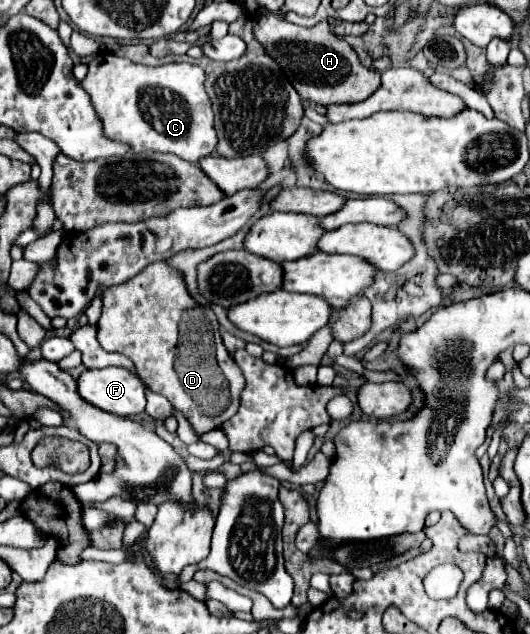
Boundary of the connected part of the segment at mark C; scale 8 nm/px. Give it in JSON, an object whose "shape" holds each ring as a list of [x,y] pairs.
{"shape":[[[109,52],[97,54],[89,62],[89,72],[81,82],[83,90],[91,96],[97,114],[103,120],[105,134],[111,140],[121,140],[131,144],[133,152],[171,152],[187,162],[199,162],[215,152],[217,148],[217,134],[213,128],[213,108],[209,104],[209,96],[203,88],[205,72],[187,62],[173,62],[165,66],[141,66],[131,62],[129,58],[121,58]]]}

